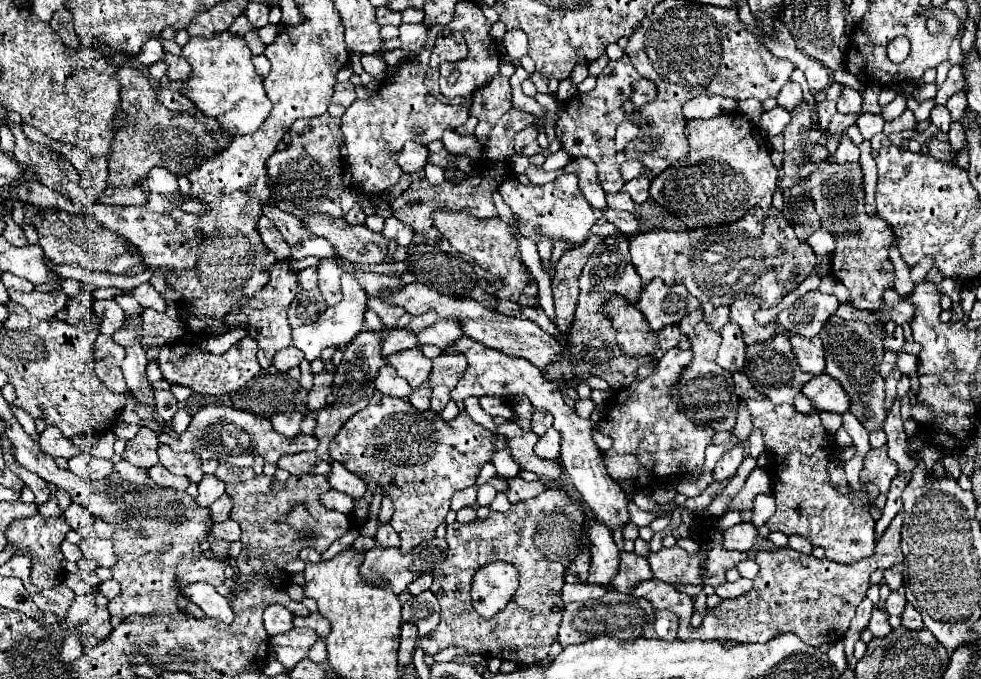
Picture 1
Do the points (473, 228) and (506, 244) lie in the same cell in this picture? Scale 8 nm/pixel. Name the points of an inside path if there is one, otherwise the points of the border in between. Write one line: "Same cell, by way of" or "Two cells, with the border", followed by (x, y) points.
Same cell, by way of (503, 237)

